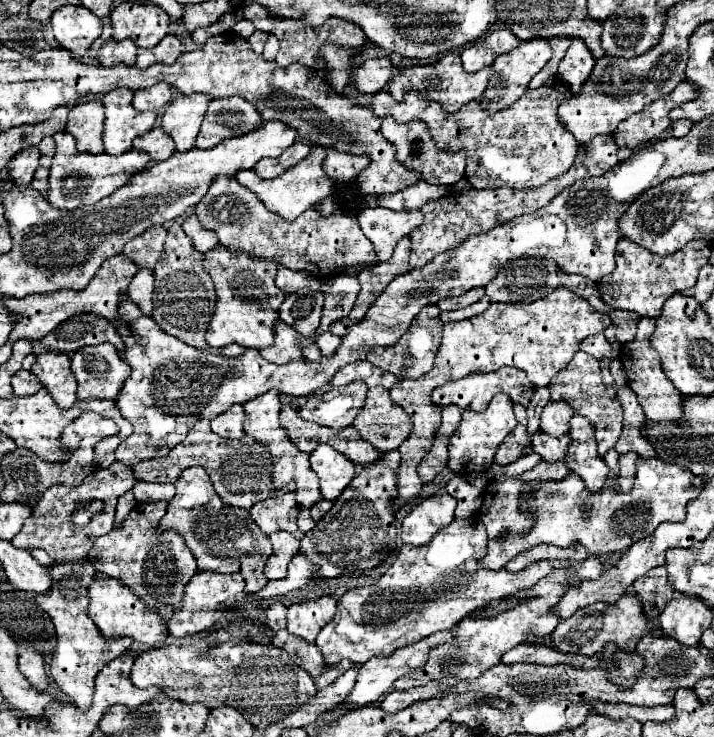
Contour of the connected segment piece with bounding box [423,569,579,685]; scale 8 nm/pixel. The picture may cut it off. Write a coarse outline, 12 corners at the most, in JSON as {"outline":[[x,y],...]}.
{"outline":[[559,569],[491,619],[463,619],[425,677],[477,679],[501,655],[559,623],[551,609],[579,577]]}

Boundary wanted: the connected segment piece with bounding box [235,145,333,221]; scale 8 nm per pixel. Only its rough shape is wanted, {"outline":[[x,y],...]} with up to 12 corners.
{"outline":[[319,145],[275,179],[235,179],[271,213],[293,221],[333,193]]}

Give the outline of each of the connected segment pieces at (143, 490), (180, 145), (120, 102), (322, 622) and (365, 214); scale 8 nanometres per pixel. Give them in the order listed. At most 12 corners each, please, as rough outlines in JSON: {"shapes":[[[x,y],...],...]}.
{"shapes":[[[137,483],[133,497],[143,501],[170,501],[175,487],[167,483]],[[181,95],[165,107],[161,127],[177,153],[195,147],[209,101]],[[133,91],[103,95],[105,151],[121,155],[145,135],[157,111],[137,111]],[[337,601],[293,603],[287,629],[307,641],[333,619]],[[363,209],[363,233],[379,261],[423,223],[421,209]]]}

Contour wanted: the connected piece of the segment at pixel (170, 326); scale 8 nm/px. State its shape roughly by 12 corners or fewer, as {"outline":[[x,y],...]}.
{"outline":[[179,223],[153,271],[153,319],[183,343],[225,357],[205,331],[215,287]]}

